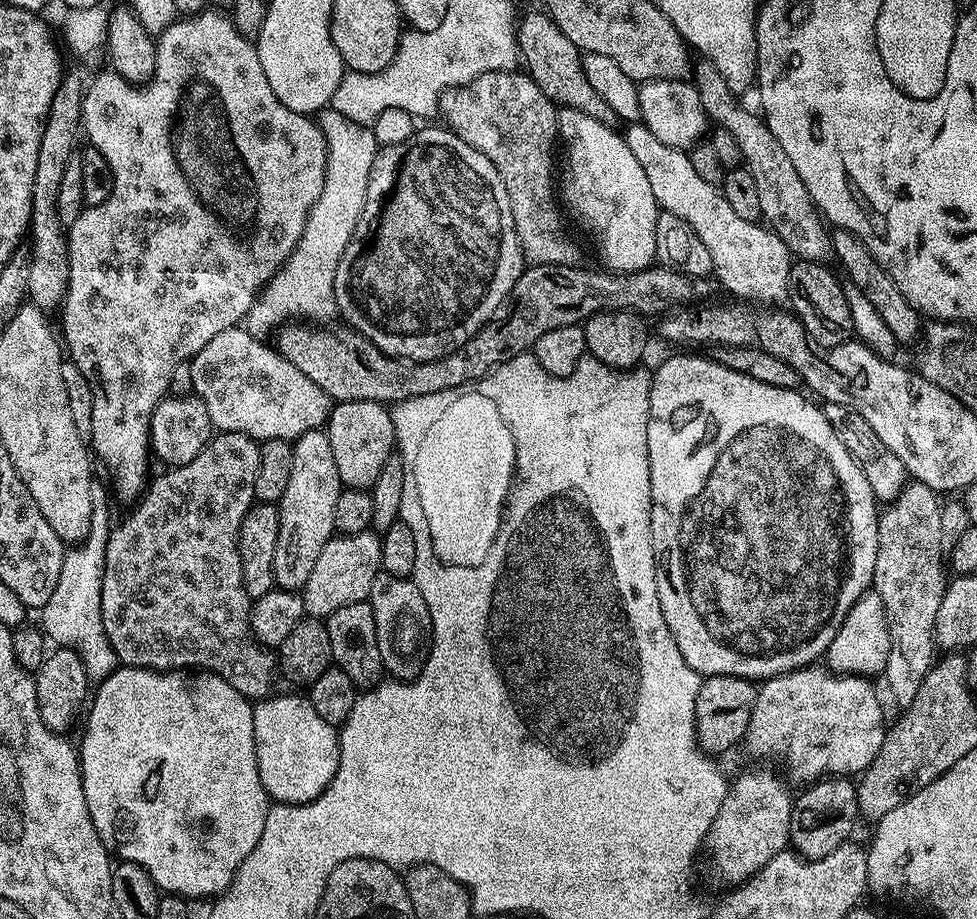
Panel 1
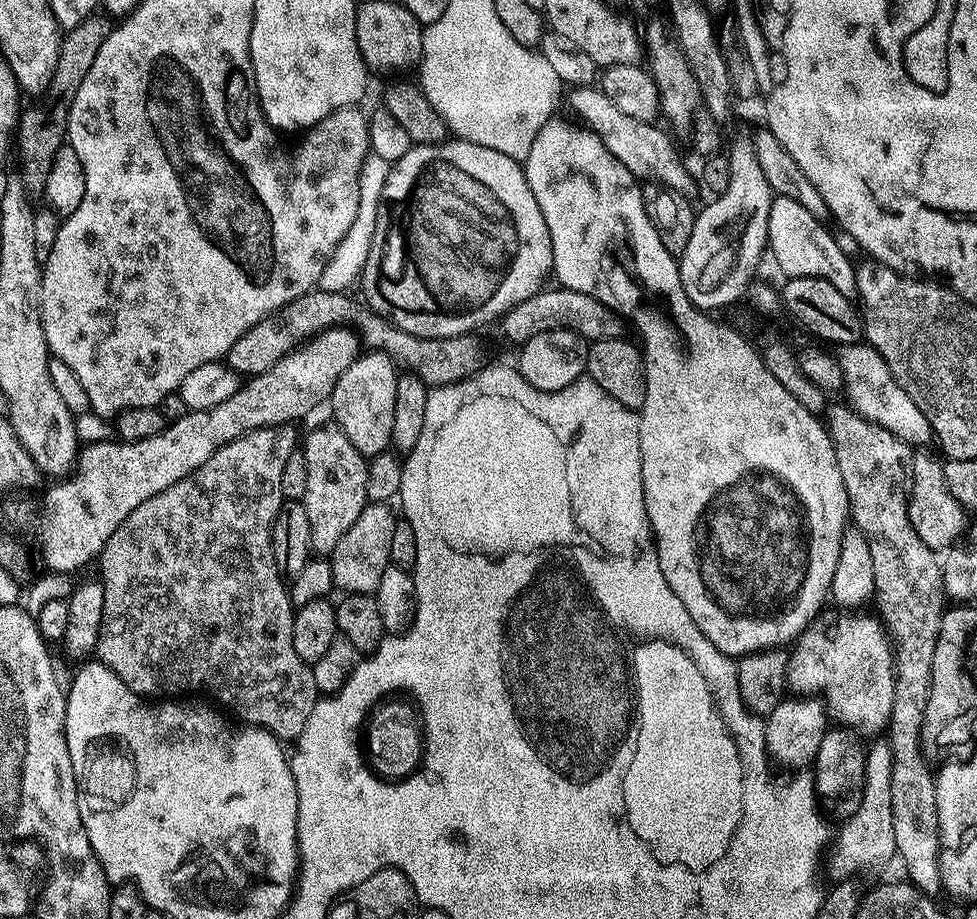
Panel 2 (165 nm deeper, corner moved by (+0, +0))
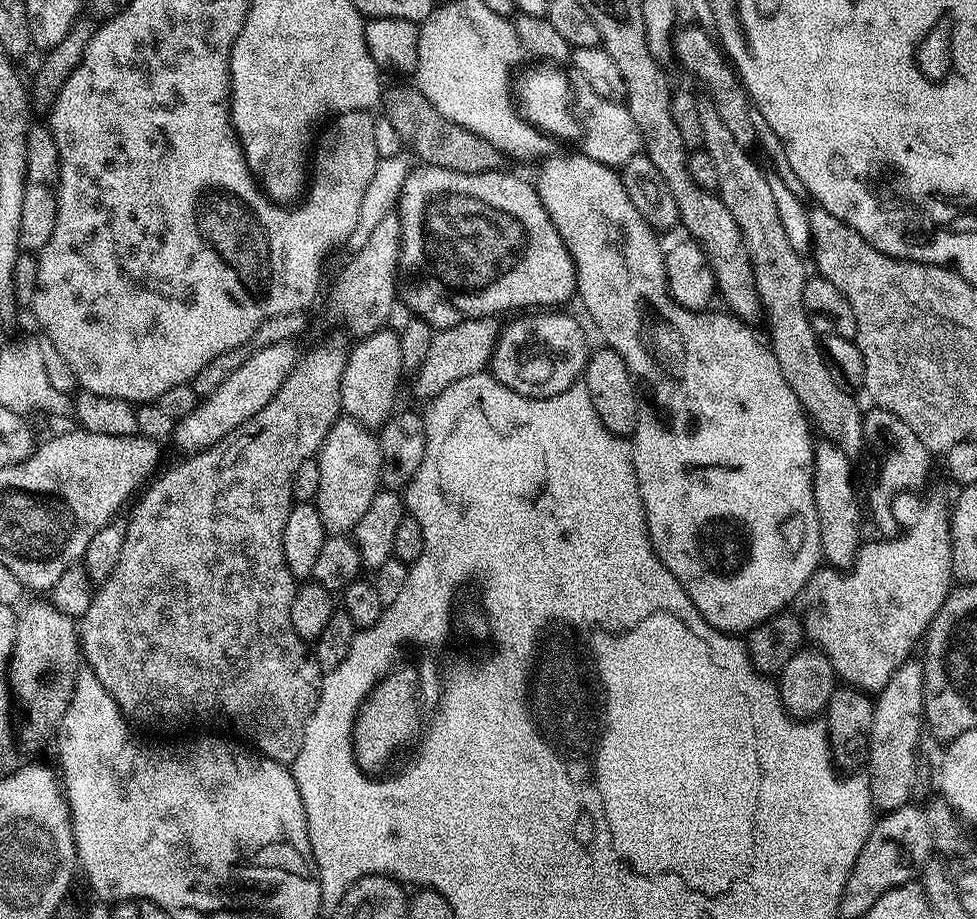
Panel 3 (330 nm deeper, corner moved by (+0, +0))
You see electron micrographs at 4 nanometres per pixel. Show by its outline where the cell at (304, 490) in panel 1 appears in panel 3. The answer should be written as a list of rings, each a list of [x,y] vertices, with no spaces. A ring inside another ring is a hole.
[[[341,415],[326,434],[324,445],[318,453],[318,471],[322,479],[318,482],[318,494],[314,501],[318,514],[322,514],[322,526],[328,534],[348,534],[356,529],[362,514],[374,502],[376,493],[381,491],[380,471],[382,470],[382,450],[377,433],[371,428],[364,428],[349,416]]]

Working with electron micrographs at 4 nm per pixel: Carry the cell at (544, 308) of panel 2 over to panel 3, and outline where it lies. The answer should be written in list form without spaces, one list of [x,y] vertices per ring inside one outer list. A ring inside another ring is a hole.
[[[486,316],[483,320],[463,320],[458,322],[458,326],[439,329],[430,342],[426,362],[422,362],[422,366],[411,377],[413,394],[427,402],[433,396],[442,394],[446,386],[458,382],[458,378],[470,378],[470,374],[485,371],[502,331],[501,321],[498,321],[496,316]]]

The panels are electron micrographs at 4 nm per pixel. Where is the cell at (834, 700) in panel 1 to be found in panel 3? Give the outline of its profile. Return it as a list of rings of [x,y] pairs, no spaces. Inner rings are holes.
[[[932,496],[908,536],[896,536],[893,540],[876,539],[880,540],[861,543],[850,568],[817,568],[802,593],[805,637],[826,654],[830,666],[845,685],[869,694],[879,694],[886,682],[894,678],[894,670],[910,659],[912,647],[915,644],[917,647],[923,641],[932,619],[954,587],[949,505],[944,505],[938,497]]]

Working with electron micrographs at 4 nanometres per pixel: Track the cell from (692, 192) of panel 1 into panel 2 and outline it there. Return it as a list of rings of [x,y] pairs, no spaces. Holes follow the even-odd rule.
[[[596,86],[572,88],[567,93],[566,104],[577,112],[575,115],[591,128],[594,134],[598,134],[598,138],[602,138],[602,146],[606,146],[606,150],[610,150],[610,154],[614,154],[614,158],[618,158],[618,162],[622,162],[622,166],[626,166],[626,170],[630,170],[633,176],[641,181],[657,180],[660,186],[673,192],[691,193],[692,176],[676,153],[677,145],[673,137],[663,127],[656,128],[655,123],[639,121],[622,114],[615,102]]]

